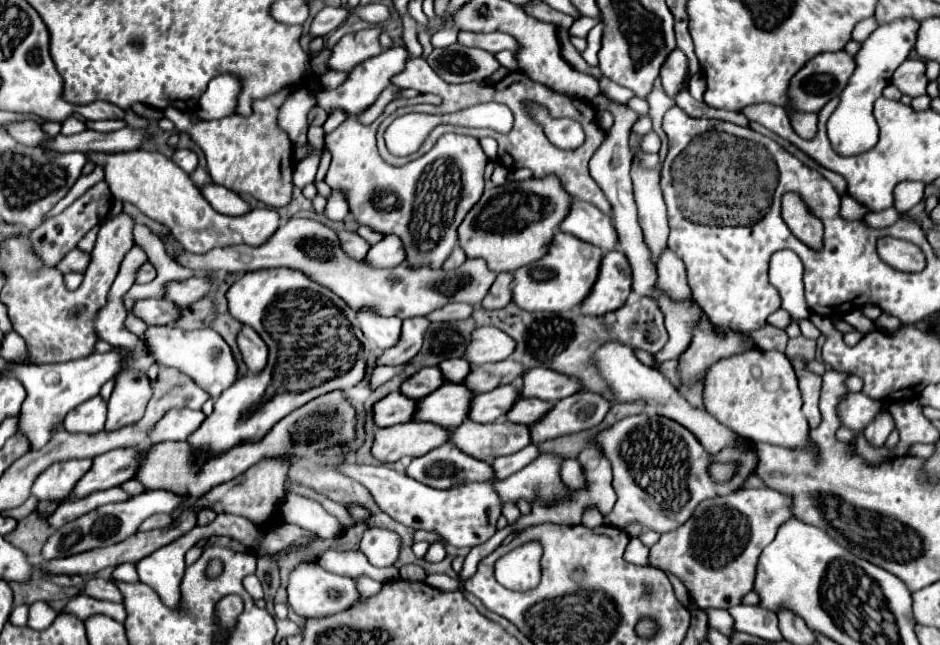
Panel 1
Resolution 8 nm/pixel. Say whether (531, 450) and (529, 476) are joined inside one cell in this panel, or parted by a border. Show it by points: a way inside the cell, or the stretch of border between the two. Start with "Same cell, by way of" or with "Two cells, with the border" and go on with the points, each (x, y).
Two cells, with the border (494, 481), (503, 481), (510, 477), (510, 475), (520, 471), (520, 469), (527, 467), (539, 457), (539, 454)

